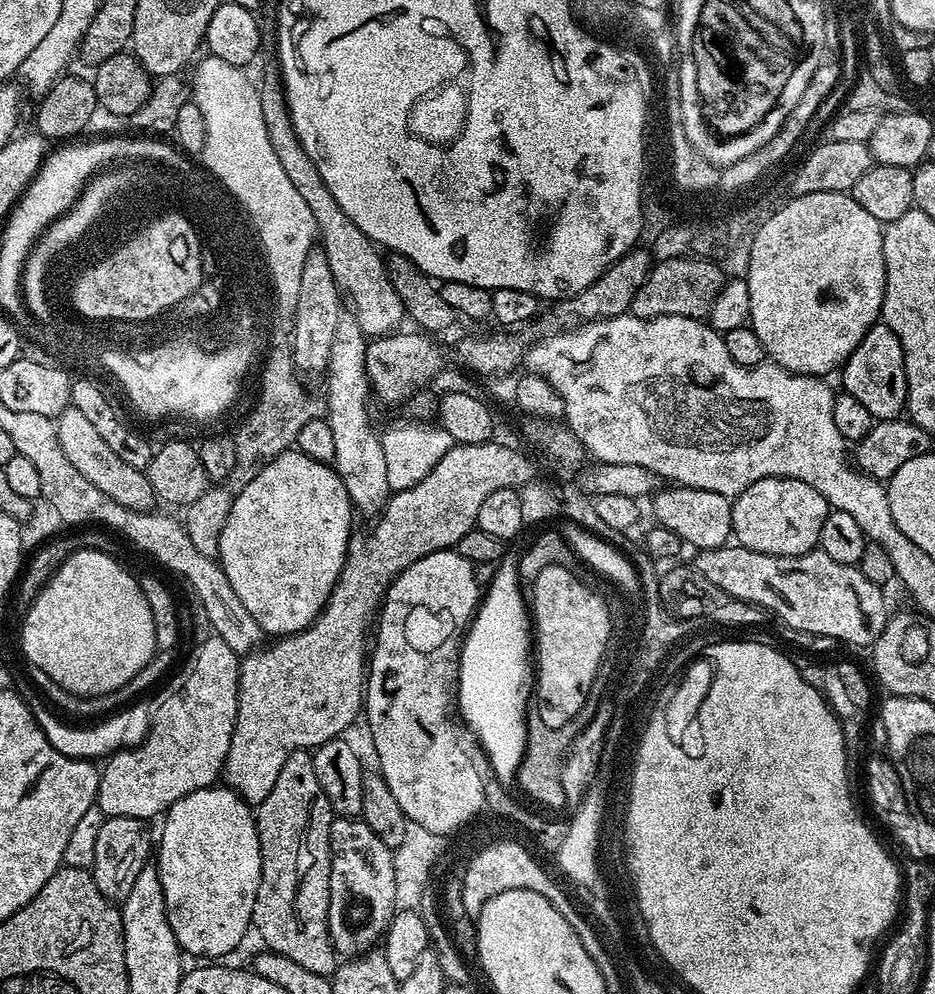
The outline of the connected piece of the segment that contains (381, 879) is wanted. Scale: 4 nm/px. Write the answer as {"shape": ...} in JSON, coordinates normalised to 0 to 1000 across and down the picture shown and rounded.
{"shape":[[[359,821],[353,831],[353,847],[355,848],[355,862],[353,863],[353,915],[351,916],[351,939],[355,945],[355,951],[359,953],[360,959],[365,963],[375,964],[384,962],[397,955],[398,950],[407,945],[415,936],[415,929],[419,926],[419,919],[424,913],[422,909],[422,883],[421,883],[421,865],[420,854],[413,851],[413,847],[409,847],[409,843],[404,843],[404,839],[400,839],[400,835],[396,835],[396,831],[391,831],[388,823],[378,823],[374,821]]]}

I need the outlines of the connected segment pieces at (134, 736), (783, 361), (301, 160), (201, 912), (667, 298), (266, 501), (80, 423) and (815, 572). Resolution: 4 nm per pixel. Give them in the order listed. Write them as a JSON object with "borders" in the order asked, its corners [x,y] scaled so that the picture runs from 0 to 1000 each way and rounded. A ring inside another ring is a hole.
{"borders":[[[[141,706],[136,710],[104,723],[102,726],[74,726],[65,722],[55,711],[39,712],[36,719],[45,738],[66,759],[77,761],[80,765],[102,766],[103,761],[114,763],[122,757],[127,757],[129,753],[144,753],[145,749],[153,746],[158,737],[158,731],[163,729],[161,711],[157,712],[150,706]],[[66,723],[66,724],[63,724]],[[75,727],[75,728],[72,728]]],[[[876,193],[875,195],[862,195],[861,197],[847,197],[844,205],[834,205],[829,210],[814,229],[804,235],[804,246],[798,255],[800,261],[800,291],[802,292],[802,316],[800,317],[802,329],[817,349],[818,359],[833,370],[840,370],[842,374],[858,376],[859,378],[884,379],[884,374],[890,374],[899,369],[907,357],[922,344],[926,332],[942,321],[941,309],[945,299],[945,285],[948,284],[948,272],[945,271],[945,257],[943,256],[943,239],[945,229],[941,222],[936,221],[932,215],[922,211],[918,203],[906,193]]],[[[291,65],[287,67],[277,81],[277,103],[280,106],[280,117],[284,122],[286,135],[289,145],[293,148],[293,155],[302,166],[302,171],[313,184],[319,195],[326,200],[336,216],[342,247],[347,251],[350,263],[353,265],[354,275],[365,295],[376,306],[376,316],[391,338],[401,340],[421,334],[433,321],[434,315],[428,298],[421,292],[417,275],[412,261],[407,260],[407,253],[394,237],[383,231],[383,227],[374,222],[369,212],[361,207],[357,197],[353,195],[344,181],[340,169],[336,167],[327,155],[326,149],[319,143],[318,135],[313,131],[312,121],[309,119],[308,105],[305,103],[303,81],[298,69]]],[[[243,791],[213,793],[199,799],[199,803],[190,803],[190,807],[175,818],[173,828],[165,872],[171,878],[178,920],[186,936],[186,944],[190,944],[200,961],[202,958],[205,962],[240,964],[235,962],[250,957],[271,933],[272,903],[280,883],[280,855],[271,810]]],[[[714,264],[706,268],[697,280],[689,281],[687,294],[679,294],[673,315],[680,319],[697,321],[706,318],[729,318],[752,321],[760,314],[767,296],[773,288],[766,270],[740,264]]],[[[320,453],[303,455],[301,459],[286,464],[279,475],[271,483],[263,485],[263,489],[255,497],[255,501],[250,501],[250,509],[246,509],[246,517],[242,521],[242,529],[237,529],[233,566],[242,577],[242,581],[246,581],[246,590],[250,590],[250,598],[255,598],[259,610],[263,610],[263,614],[267,614],[272,626],[276,626],[276,630],[288,641],[312,640],[316,636],[322,636],[324,632],[330,632],[342,619],[342,615],[355,600],[357,590],[361,586],[368,562],[372,556],[372,544],[379,538],[376,519],[379,520],[376,502],[370,497],[370,489],[366,489],[366,481],[359,475],[358,470],[355,467],[340,465]]],[[[76,408],[67,410],[60,424],[63,451],[74,462],[75,467],[79,469],[79,473],[83,473],[83,477],[88,477],[88,481],[92,481],[98,489],[104,489],[105,493],[114,497],[120,504],[126,505],[127,508],[150,514],[157,514],[164,510],[166,499],[157,476],[127,461],[106,439],[105,433],[101,432],[93,420],[90,420],[82,410]]],[[[775,549],[773,551],[755,551],[743,556],[744,560],[738,563],[739,570],[747,573],[747,577],[752,577],[760,588],[766,592],[767,597],[773,598],[774,596],[779,600],[783,600],[784,605],[791,605],[810,612],[818,612],[821,616],[827,616],[841,631],[847,632],[848,637],[856,635],[865,635],[871,639],[887,639],[888,642],[892,642],[903,648],[925,648],[925,650],[932,650],[937,647],[937,644],[943,638],[943,634],[948,630],[950,621],[952,619],[952,613],[950,608],[945,605],[942,589],[930,586],[930,581],[926,581],[926,577],[922,577],[919,570],[914,567],[902,567],[901,565],[892,565],[892,561],[888,561],[888,557],[876,553],[870,553],[858,557],[857,559],[829,559],[828,557],[815,557],[811,553],[802,553],[801,551],[793,551],[790,549]]]]}

